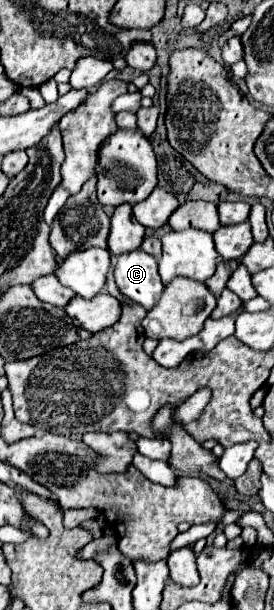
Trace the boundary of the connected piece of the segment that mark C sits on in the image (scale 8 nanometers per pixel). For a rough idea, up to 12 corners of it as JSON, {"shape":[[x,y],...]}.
{"shape":[[144,250],[118,256],[118,290],[146,310],[164,288],[156,258]]}

